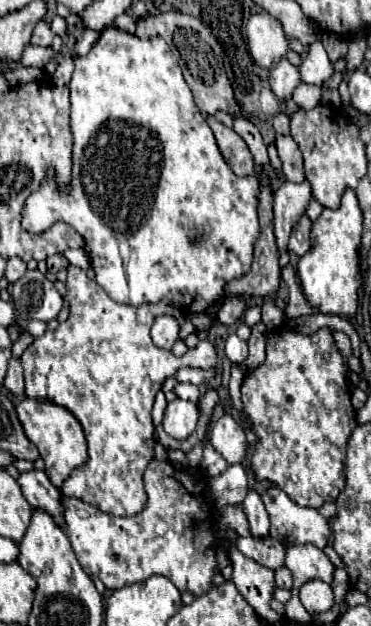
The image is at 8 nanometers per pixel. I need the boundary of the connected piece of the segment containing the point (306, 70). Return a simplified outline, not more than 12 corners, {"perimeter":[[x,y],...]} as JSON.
{"perimeter":[[314,41],[300,65],[302,81],[320,87],[332,73],[322,43]]}

